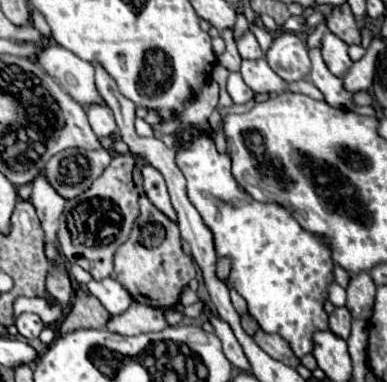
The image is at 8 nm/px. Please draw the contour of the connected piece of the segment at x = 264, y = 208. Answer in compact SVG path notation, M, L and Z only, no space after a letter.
M207 134L197 136L191 148L177 152L177 166L187 178L189 200L195 204L201 218L213 232L217 254L229 256L233 260L233 270L227 284L247 300L249 314L265 332L281 334L291 344L297 358L309 354L313 350L313 332L329 328L327 312L323 310L323 302L327 298L325 290L333 280L333 258L329 246L319 236L305 232L299 222L281 206L257 202L247 192L243 192L231 174L229 156L219 154L215 150L215 142Z

